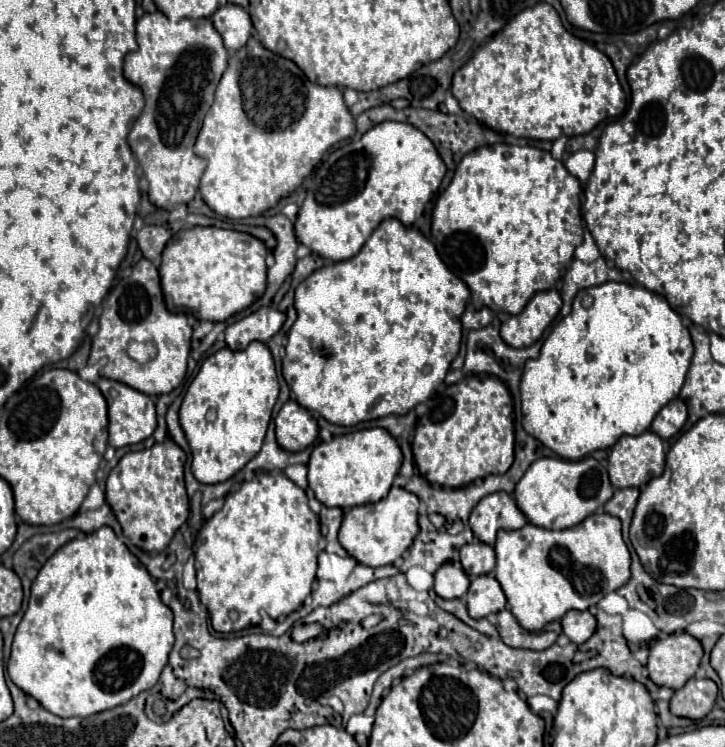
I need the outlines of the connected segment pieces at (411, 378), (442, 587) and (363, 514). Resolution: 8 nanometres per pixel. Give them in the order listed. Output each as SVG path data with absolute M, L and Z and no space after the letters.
M385 219L371 233L369 241L361 247L361 251L355 257L339 261L339 263L331 263L327 267L321 267L319 271L311 273L303 283L299 283L299 287L295 289L297 321L293 323L293 327L289 331L289 337L287 337L287 347L285 347L283 367L281 367L283 377L289 383L289 387L293 389L297 401L305 409L317 411L329 423L335 423L335 425L353 427L357 423L387 417L387 415L405 415L417 403L423 403L425 399L429 399L429 395L443 383L443 379L445 379L445 375L451 367L451 361L455 359L455 355L459 351L459 345L461 345L461 335L463 335L461 315L465 311L467 299L469 299L467 285L455 273L451 273L445 267L445 263L439 259L439 255L435 251L435 245L421 231L403 225L399 219Z
M445 563L435 573L435 593L443 599L463 597L469 589L469 577L457 563Z
M391 487L389 495L377 503L367 503L353 507L345 513L343 525L339 529L339 543L347 549L351 557L367 567L389 565L403 555L403 551L413 543L419 533L417 513L419 499L403 487Z

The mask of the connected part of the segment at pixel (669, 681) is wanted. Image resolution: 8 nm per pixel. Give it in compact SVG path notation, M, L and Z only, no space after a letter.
M687 631L671 633L665 639L657 639L649 651L649 677L657 685L671 689L683 687L697 671L703 657L701 643Z

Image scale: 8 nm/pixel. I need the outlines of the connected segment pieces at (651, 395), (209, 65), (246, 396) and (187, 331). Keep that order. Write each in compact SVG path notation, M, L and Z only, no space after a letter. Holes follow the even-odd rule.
M615 281L589 287L585 293L593 297L593 305L585 309L579 293L573 299L571 313L553 327L539 357L525 363L521 377L523 429L559 457L571 461L597 449L609 449L623 435L647 431L659 409L679 395L693 357L691 335L663 295L655 295L641 285Z
M161 11L145 13L137 21L137 45L139 49L135 53L125 55L123 69L125 77L143 91L145 107L139 119L133 123L127 141L149 181L149 201L157 207L173 209L175 205L189 203L195 197L199 179L207 167L207 161L193 153L193 145L215 99L215 89L227 67L229 51L223 47L223 37L215 31L211 19L181 19L173 23Z
M251 341L243 351L219 349L203 361L179 409L181 427L193 453L191 471L197 481L227 481L259 453L277 395L279 383L273 355L261 341Z
M141 259L133 267L129 279L123 281L123 287L113 287L103 301L103 313L99 317L99 331L93 337L89 365L97 365L101 377L125 383L137 391L143 391L145 395L163 395L173 391L185 377L191 333L193 329L187 321L187 315L171 313L165 307L161 279L155 265L147 259ZM131 341L155 343L157 355L147 363L131 359L127 353Z

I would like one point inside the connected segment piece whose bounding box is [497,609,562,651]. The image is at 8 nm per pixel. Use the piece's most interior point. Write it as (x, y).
(511, 632)

